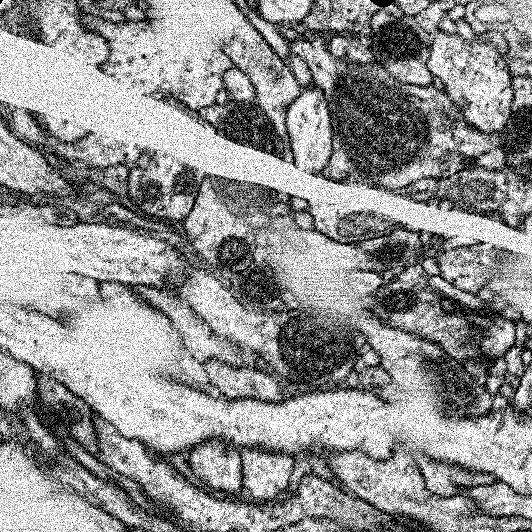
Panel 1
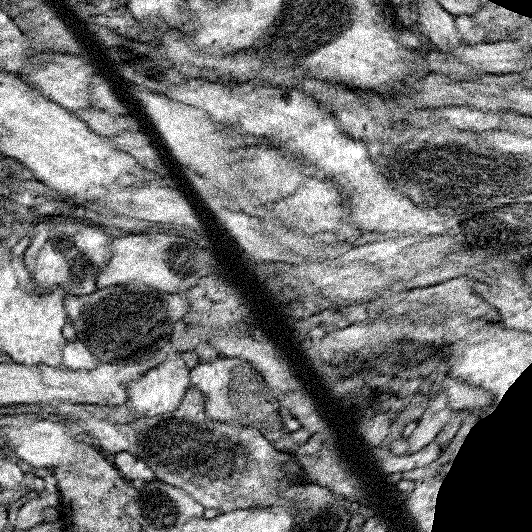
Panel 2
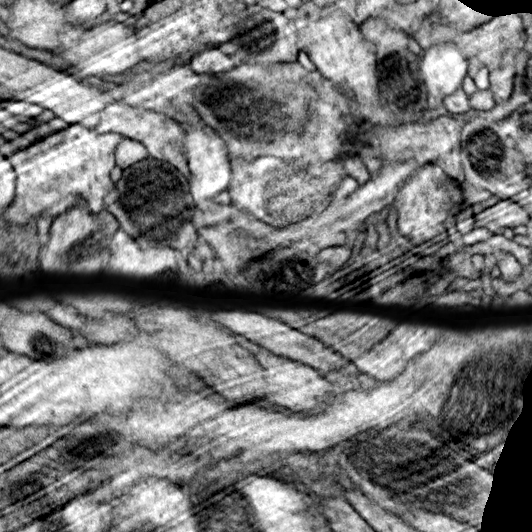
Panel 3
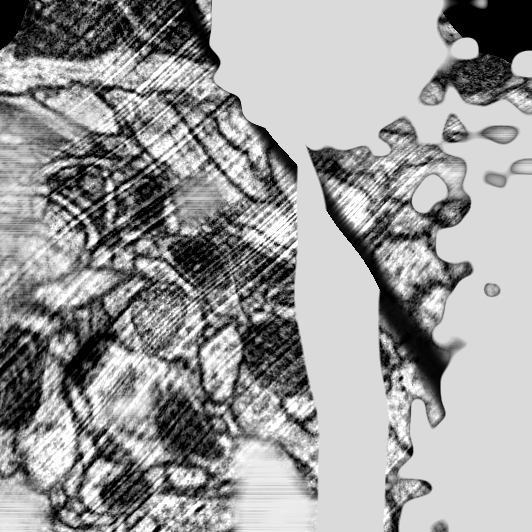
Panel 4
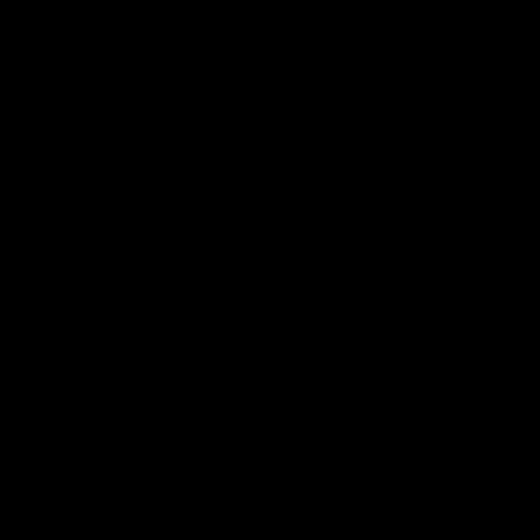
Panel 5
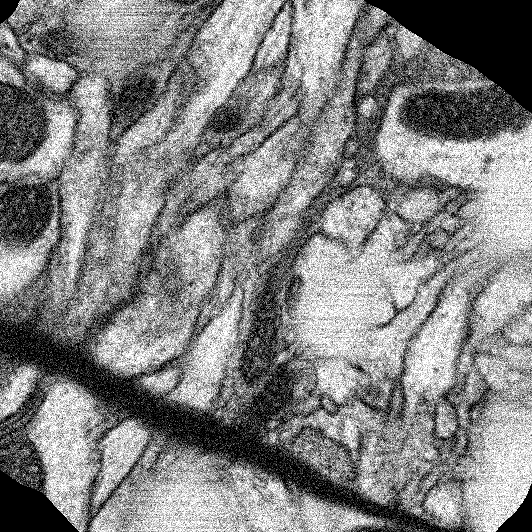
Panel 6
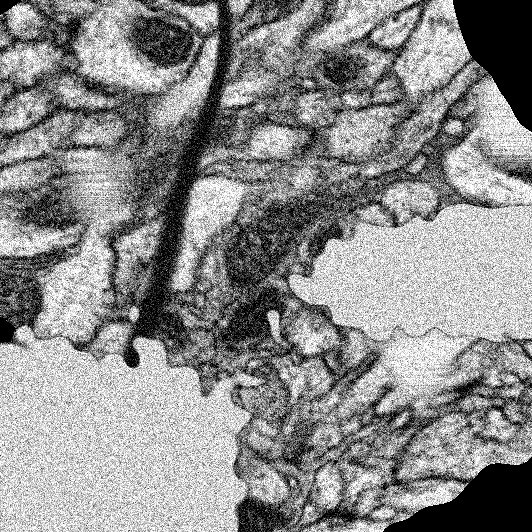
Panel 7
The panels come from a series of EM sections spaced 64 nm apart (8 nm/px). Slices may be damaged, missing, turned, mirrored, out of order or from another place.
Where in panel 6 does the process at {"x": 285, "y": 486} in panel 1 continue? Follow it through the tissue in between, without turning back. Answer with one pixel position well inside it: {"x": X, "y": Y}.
{"x": 145, "y": 339}

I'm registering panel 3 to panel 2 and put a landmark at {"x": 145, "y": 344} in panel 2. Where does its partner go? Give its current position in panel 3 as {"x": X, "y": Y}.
{"x": 176, "y": 191}

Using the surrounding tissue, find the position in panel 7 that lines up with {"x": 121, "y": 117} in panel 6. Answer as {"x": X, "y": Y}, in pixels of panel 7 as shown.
{"x": 256, "y": 12}

